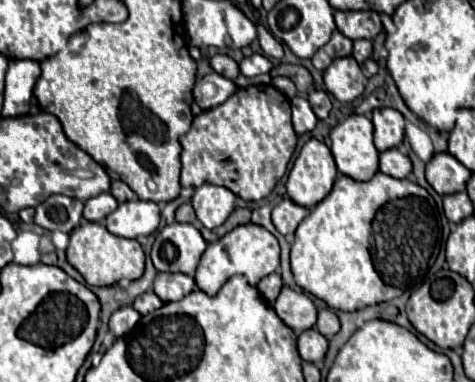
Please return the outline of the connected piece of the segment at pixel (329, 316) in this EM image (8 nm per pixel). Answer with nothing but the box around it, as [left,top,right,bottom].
[316,309,340,339]

